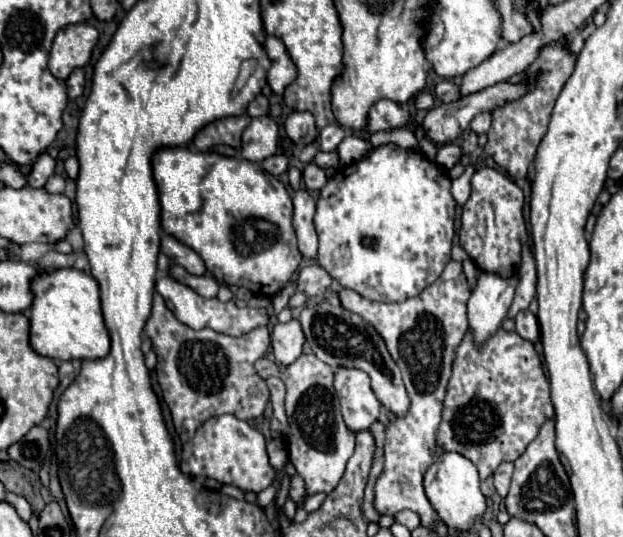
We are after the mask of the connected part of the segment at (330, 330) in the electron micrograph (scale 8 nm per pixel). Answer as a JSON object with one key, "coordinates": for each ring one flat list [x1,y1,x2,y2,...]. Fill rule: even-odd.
{"coordinates":[[325,300,315,304,313,308,303,308,299,322,303,326,311,350,319,360,323,360,329,366,349,366,349,368,365,370,371,376,371,388,377,400,395,416,405,416,409,398,405,392,405,384,401,380,401,370,389,356,385,342,381,340,381,336,375,332,371,324,363,322,357,314,345,310,343,306]]}

